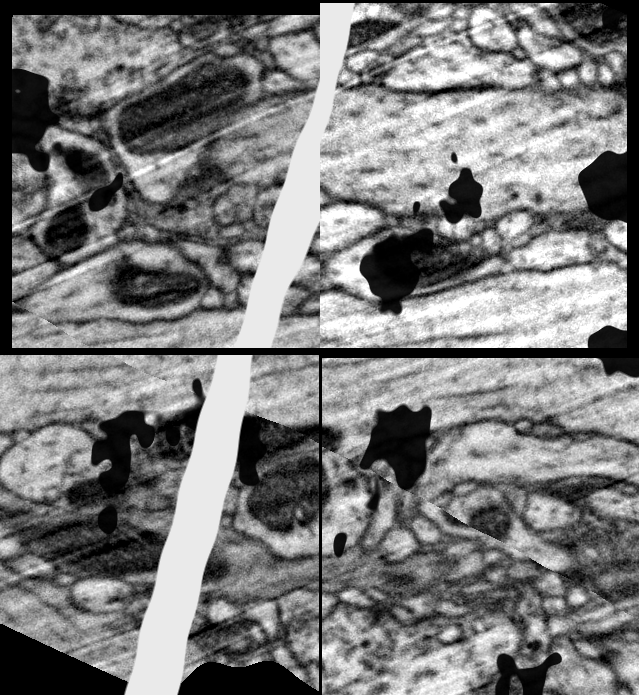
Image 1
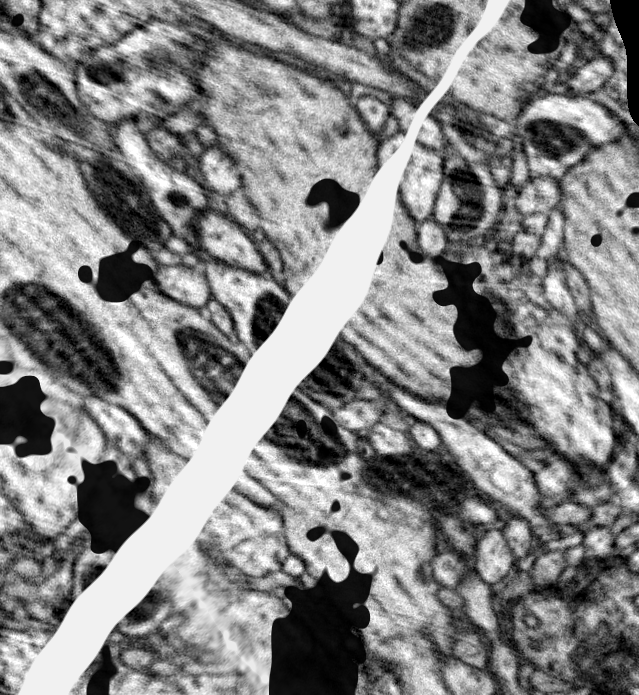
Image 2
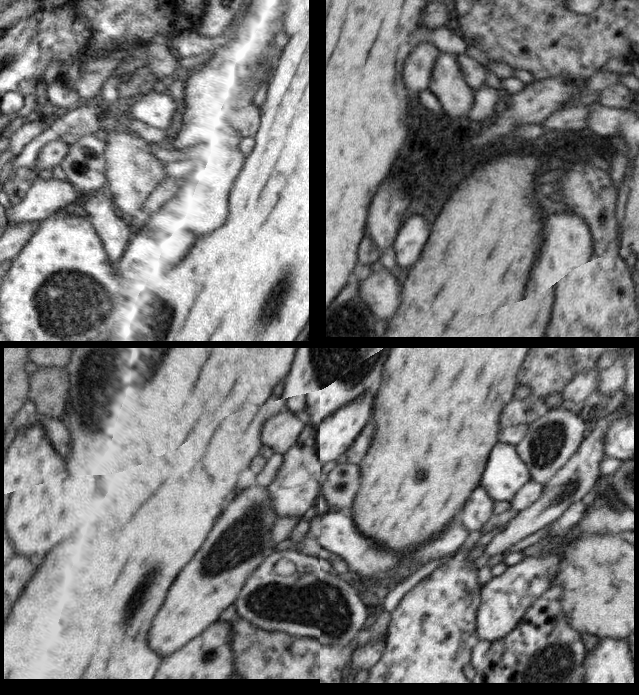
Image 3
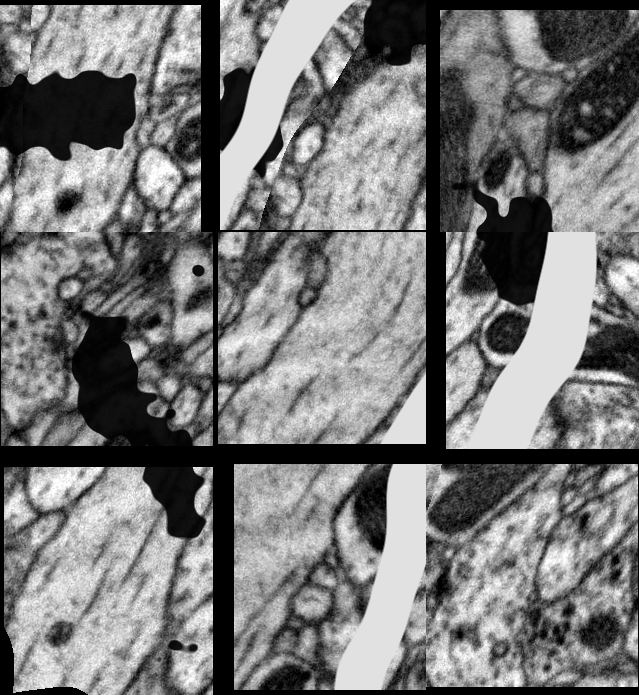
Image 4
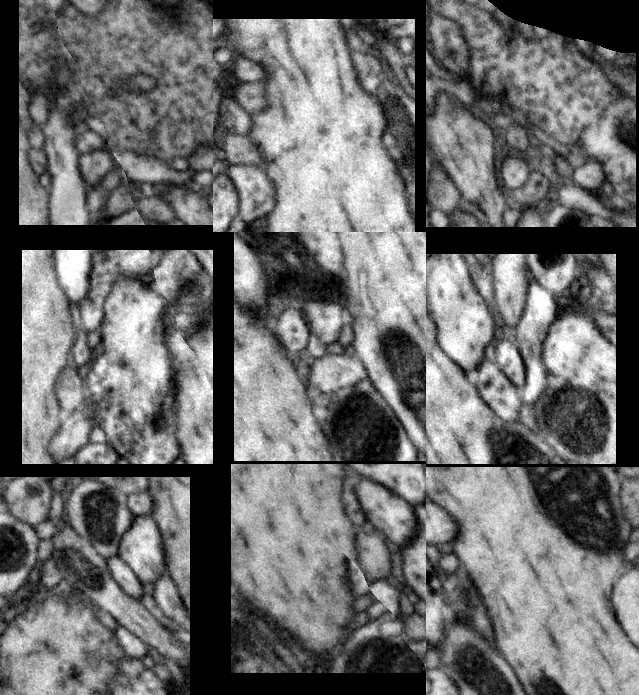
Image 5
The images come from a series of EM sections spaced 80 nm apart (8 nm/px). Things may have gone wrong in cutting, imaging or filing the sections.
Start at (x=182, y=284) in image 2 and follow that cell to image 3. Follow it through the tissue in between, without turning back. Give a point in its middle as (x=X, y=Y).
(x=282, y=432)

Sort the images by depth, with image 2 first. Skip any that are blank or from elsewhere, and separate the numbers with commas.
2, 5, 3, 4, 1

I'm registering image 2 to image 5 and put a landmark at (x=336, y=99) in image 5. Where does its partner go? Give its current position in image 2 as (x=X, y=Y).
(x=405, y=669)

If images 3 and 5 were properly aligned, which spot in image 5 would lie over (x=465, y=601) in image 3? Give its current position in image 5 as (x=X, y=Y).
(x=177, y=694)

